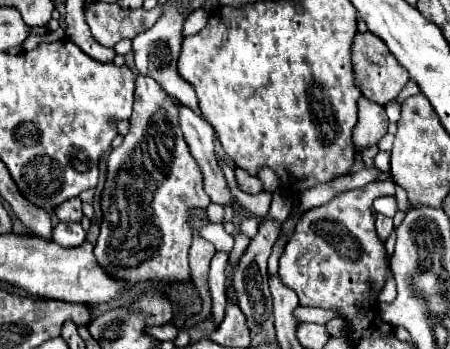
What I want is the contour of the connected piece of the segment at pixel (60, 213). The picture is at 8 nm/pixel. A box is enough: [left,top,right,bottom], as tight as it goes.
[56,199,82,223]

